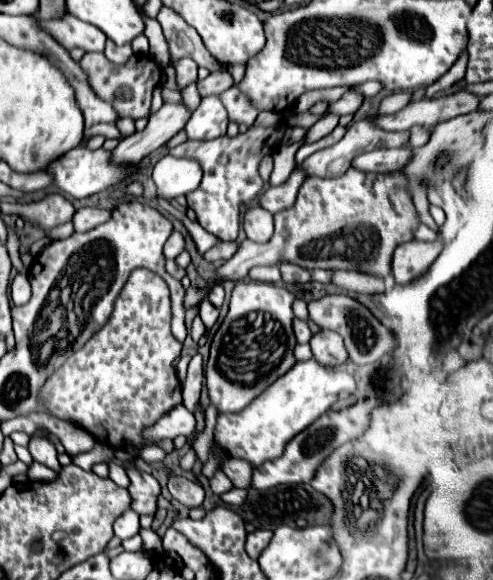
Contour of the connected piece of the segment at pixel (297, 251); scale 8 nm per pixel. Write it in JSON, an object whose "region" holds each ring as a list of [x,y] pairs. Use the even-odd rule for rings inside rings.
{"region":[[[352,169],[336,179],[308,177],[300,187],[296,205],[276,213],[274,217],[276,229],[272,241],[268,245],[244,241],[236,255],[216,269],[214,281],[210,281],[206,289],[186,289],[184,309],[198,307],[208,295],[210,285],[218,283],[220,279],[244,279],[254,265],[272,265],[272,261],[288,261],[306,269],[360,269],[364,273],[384,277],[386,289],[392,289],[392,253],[400,243],[412,241],[412,233],[418,227],[418,215],[410,199],[408,179],[400,171],[380,175]]]}

